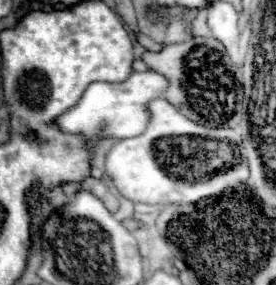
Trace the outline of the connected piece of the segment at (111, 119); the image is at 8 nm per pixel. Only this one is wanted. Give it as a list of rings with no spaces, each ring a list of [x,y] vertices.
[[[133,71],[121,83],[93,81],[87,85],[79,103],[61,113],[53,125],[63,133],[75,133],[85,139],[125,139],[135,137],[147,127],[147,103],[157,99],[167,89],[167,79],[155,71]]]

